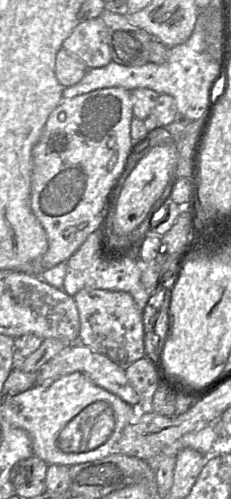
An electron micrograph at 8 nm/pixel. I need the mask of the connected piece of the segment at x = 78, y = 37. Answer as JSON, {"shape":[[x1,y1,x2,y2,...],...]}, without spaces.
{"shape":[[99,17,81,21,62,48,82,60,89,69,104,67,112,61,107,28]]}

